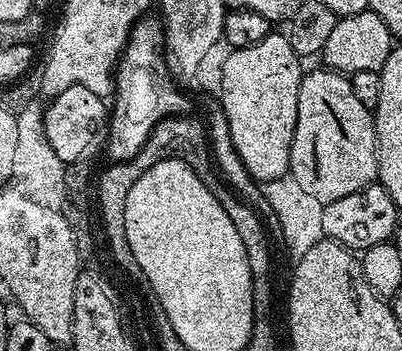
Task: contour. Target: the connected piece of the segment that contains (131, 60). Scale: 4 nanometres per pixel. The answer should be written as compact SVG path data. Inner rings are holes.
M153 17L138 19L129 30L129 42L121 50L121 58L115 68L115 94L111 99L109 129L103 148L104 154L109 154L108 158L114 163L135 157L159 121L172 115L186 114L190 110L188 97L176 91L181 89L175 86L173 74L165 61L167 44L162 20L149 18Z

